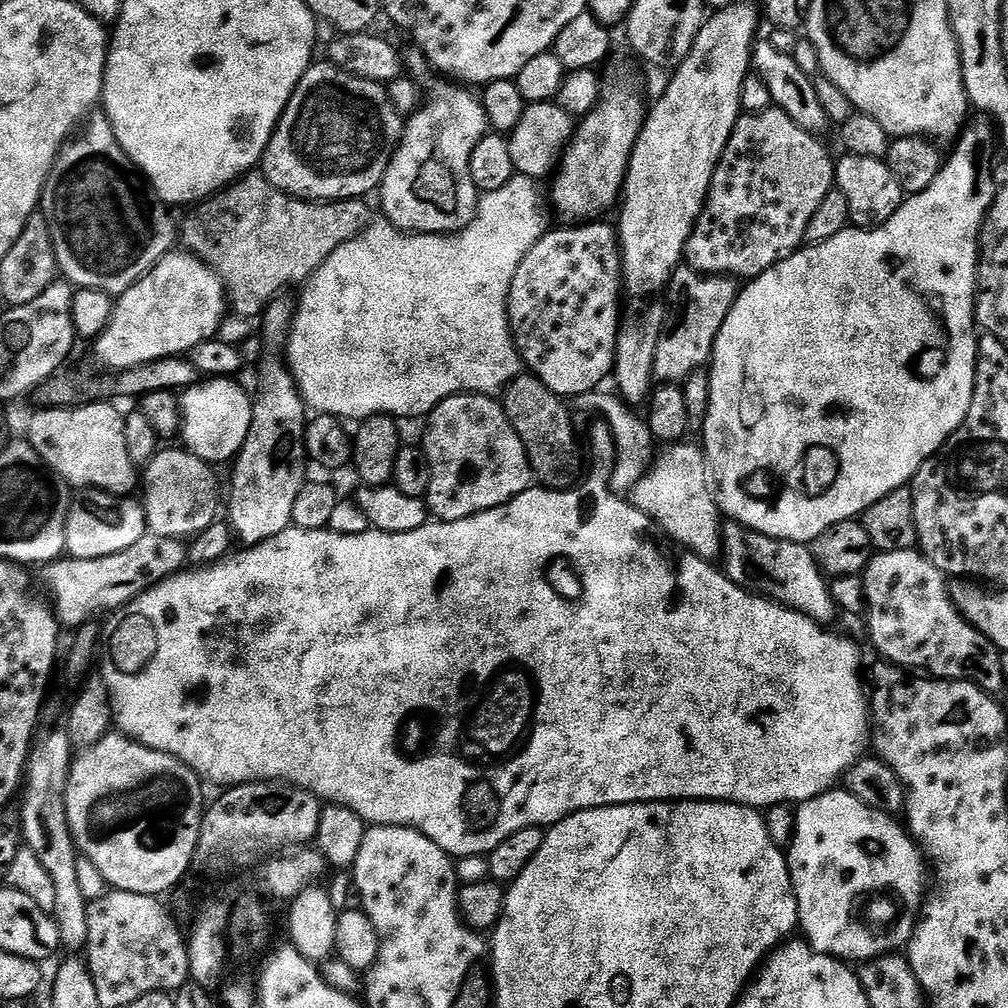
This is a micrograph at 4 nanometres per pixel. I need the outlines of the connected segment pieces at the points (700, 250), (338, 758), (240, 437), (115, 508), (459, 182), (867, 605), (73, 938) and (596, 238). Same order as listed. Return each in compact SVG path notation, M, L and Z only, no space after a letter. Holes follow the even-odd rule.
M775 106L753 116L741 115L714 170L704 209L686 242L683 263L706 276L751 278L800 251L810 218L814 218L818 206L822 206L822 198L834 190L836 182L834 156L820 139Z
M586 482L581 488L572 488L569 492L551 492L548 488L533 486L522 494L518 494L510 502L506 502L497 508L491 508L485 512L474 514L470 518L461 520L442 520L423 524L418 530L410 530L406 534L390 534L369 530L362 534L338 534L327 530L302 530L289 526L282 530L282 534L274 534L261 544L245 547L244 552L237 556L228 554L215 564L209 564L206 568L195 570L182 570L174 576L156 584L153 588L146 589L137 600L131 600L127 606L111 613L103 621L102 628L102 656L104 661L100 664L100 672L104 675L103 687L109 704L112 705L112 719L115 727L123 735L137 740L142 746L150 750L158 750L162 754L170 754L183 762L191 772L195 772L201 781L209 785L235 786L249 784L259 780L283 780L285 784L293 784L302 790L312 792L322 802L341 804L354 814L364 819L368 826L394 826L395 828L413 828L421 832L434 846L453 858L461 856L487 856L493 852L510 834L518 834L518 830L527 828L543 828L562 822L567 816L573 816L576 812L585 812L595 808L609 808L619 804L650 804L653 802L679 802L681 800L722 800L726 804L741 804L744 808L765 810L775 804L792 804L799 806L818 798L822 794L833 791L836 784L841 783L842 778L860 760L865 759L870 741L874 736L874 729L870 719L870 700L866 695L866 688L860 685L860 652L844 636L835 636L824 629L823 623L811 620L809 616L803 616L795 608L787 608L785 604L777 604L767 596L757 596L747 588L739 588L736 583L727 576L719 567L711 568L709 561L703 556L696 556L687 550L677 550L672 541L652 523L652 519L642 510L638 510L627 499L619 500L615 491L609 490L605 483ZM551 556L561 556L572 563L574 571L580 575L580 601L577 604L567 604L546 581L540 577L539 568L547 562ZM408 724L424 724L428 731L428 745L424 753L417 760L407 760L404 757L404 735L408 732Z
M208 378L192 388L183 389L178 400L178 420L180 423L178 436L184 439L182 441L183 447L194 453L199 460L204 460L213 466L219 466L223 460L225 462L231 461L240 451L240 446L244 443L244 435L248 432L248 418L252 415L252 396L249 393L244 393L235 384L236 382L232 378Z
M99 490L89 491L81 500L67 505L64 517L64 547L67 555L74 560L93 560L106 558L134 546L138 538L148 532L144 517L144 505L139 499L123 496L109 496Z
M452 86L456 88L440 88L436 93L431 93L430 99L413 116L407 117L404 125L404 136L400 139L400 144L396 147L396 152L392 156L390 166L384 175L384 181L380 183L378 189L378 197L380 196L380 204L384 207L383 219L387 223L399 228L402 232L410 232L413 234L451 234L461 232L466 226L470 226L472 219L476 217L476 206L478 203L478 193L474 182L470 178L470 154L474 146L489 131L488 119L486 118L486 110L480 105L479 99L475 95L471 96L469 89L464 86Z
M913 550L911 552L881 552L873 555L869 560L867 568L862 573L862 608L865 614L864 620L868 623L868 640L876 647L878 655L884 659L889 665L895 666L901 670L909 670L908 668L917 668L917 673L927 674L929 677L937 680L965 680L971 684L976 684L984 692L989 694L1000 694L1004 688L1004 664L1000 661L1002 652L996 648L982 633L975 628L962 616L956 608L955 603L949 596L949 585L946 583L946 577L943 572L939 572L936 567L931 564L919 551Z
M63 723L52 724L49 728L41 727L33 736L32 750L28 753L28 766L22 785L24 805L20 808L19 831L22 833L23 843L30 850L34 850L34 854L38 854L38 862L42 862L42 866L50 873L50 878L54 878L54 910L51 914L58 926L61 945L65 949L72 948L68 950L80 950L88 942L90 901L82 894L82 885L78 882L78 862L81 857L68 825L64 801L68 772L72 768L73 759L74 745Z
M584 222L581 228L560 228L549 230L544 237L536 243L522 258L522 266L518 266L518 274L514 274L514 282L510 286L508 295L508 330L512 334L512 342L515 344L523 367L531 375L537 376L539 380L550 389L555 396L561 398L575 398L587 396L601 387L604 379L613 375L616 367L616 339L620 333L618 323L616 324L616 299L622 296L622 273L620 270L620 242L615 227L608 224L592 224L596 222Z

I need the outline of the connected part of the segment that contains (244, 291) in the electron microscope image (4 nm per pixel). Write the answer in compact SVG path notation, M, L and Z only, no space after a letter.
M253 170L243 178L229 184L227 188L221 188L219 192L215 192L207 200L202 200L199 204L195 205L189 211L192 213L185 218L184 225L182 223L179 225L178 240L187 251L197 256L221 280L224 284L224 295L227 303L235 315L245 318L251 318L251 316L259 317L273 300L277 299L281 294L287 293L284 292L287 288L292 288L295 284L300 286L307 282L316 273L318 266L322 266L322 262L326 262L326 258L330 258L330 254L334 254L334 250L338 250L338 246L350 242L359 232L363 232L368 227L370 217L368 217L368 208L364 203L365 201L360 198L355 200L330 200L327 202L299 200L297 196L287 196L282 190L275 188L259 171Z

